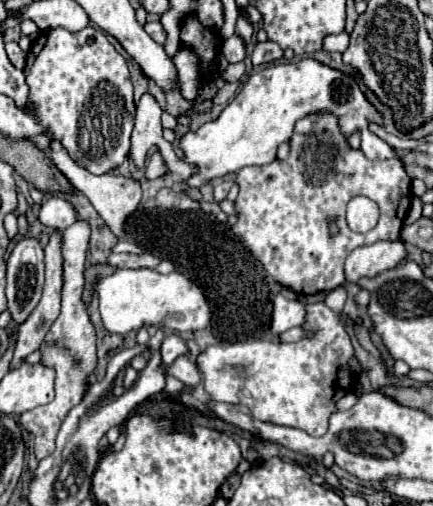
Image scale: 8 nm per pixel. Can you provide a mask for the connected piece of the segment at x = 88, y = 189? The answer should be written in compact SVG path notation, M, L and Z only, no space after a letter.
M53 139L53 143L49 143L49 151L51 151L51 161L57 165L57 169L69 179L69 183L79 189L89 201L91 205L97 209L97 213L103 217L103 221L107 223L107 227L117 235L117 237L125 237L125 219L129 219L129 215L133 215L133 211L137 211L139 201L141 201L141 185L129 177L121 177L121 175L113 175L113 173L105 173L105 175L93 175L89 171L85 171L83 167L79 167L71 155L65 151L65 147L61 147L61 143L57 143L57 139Z

